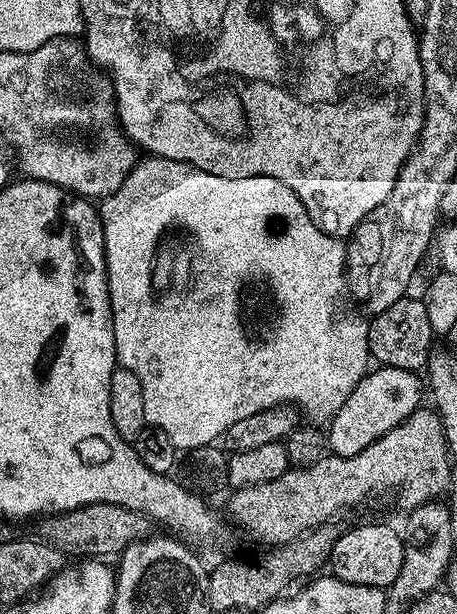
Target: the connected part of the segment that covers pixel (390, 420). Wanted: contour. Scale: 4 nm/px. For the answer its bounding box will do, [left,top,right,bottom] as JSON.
[329,366,424,457]

